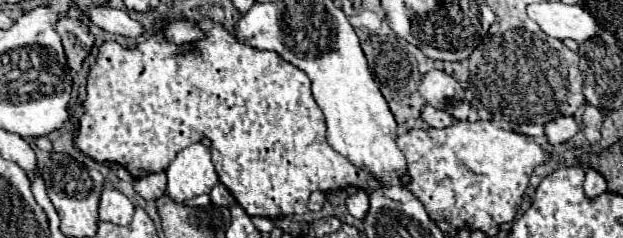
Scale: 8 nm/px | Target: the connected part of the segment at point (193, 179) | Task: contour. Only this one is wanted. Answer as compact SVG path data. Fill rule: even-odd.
M202 143L182 149L166 169L166 177L166 195L176 203L210 193L218 183L216 169L210 161L210 149Z

